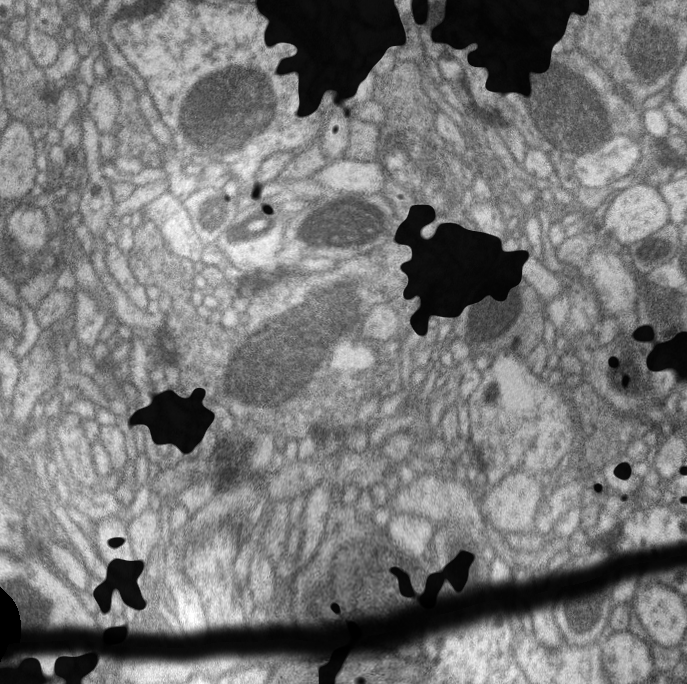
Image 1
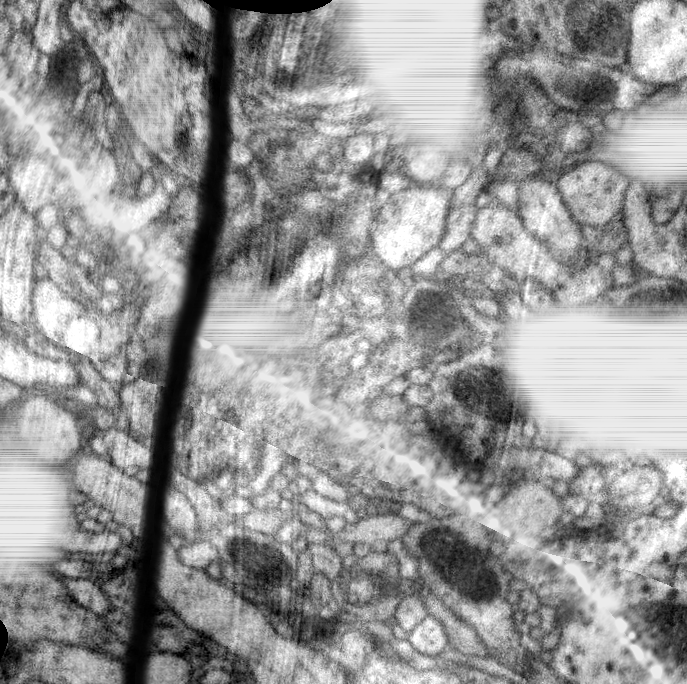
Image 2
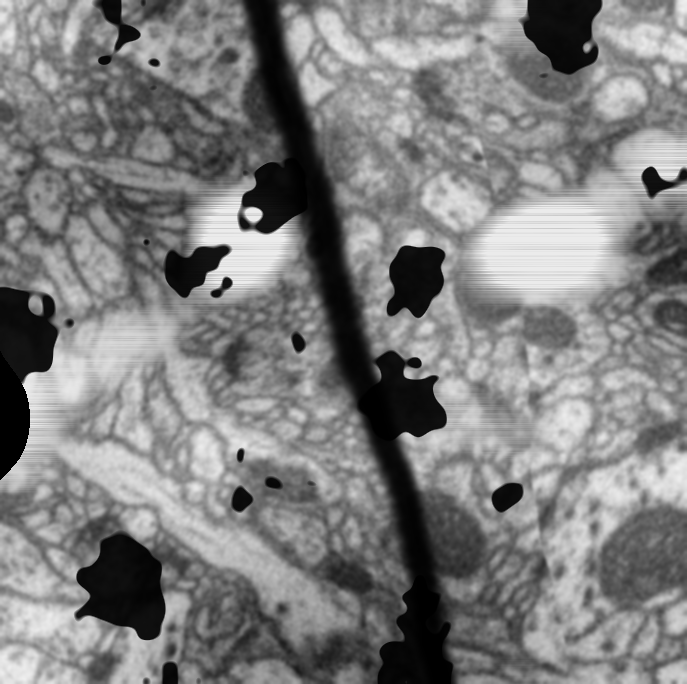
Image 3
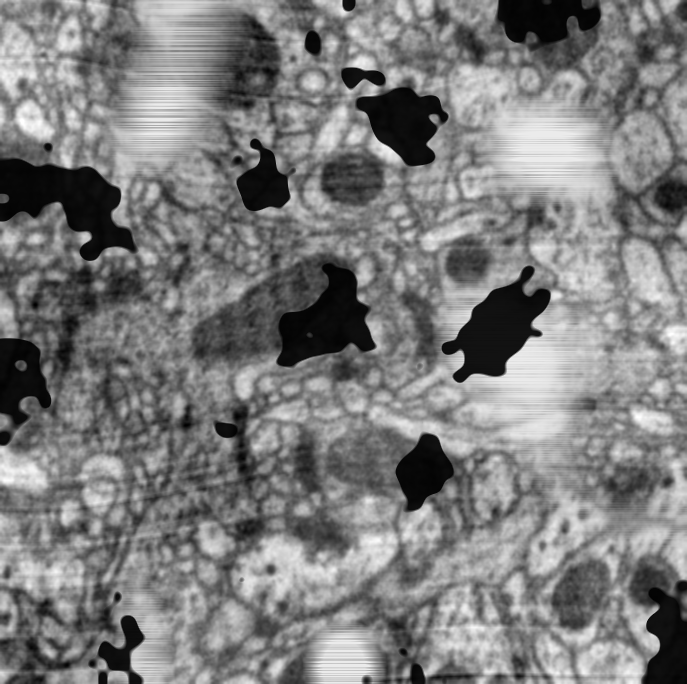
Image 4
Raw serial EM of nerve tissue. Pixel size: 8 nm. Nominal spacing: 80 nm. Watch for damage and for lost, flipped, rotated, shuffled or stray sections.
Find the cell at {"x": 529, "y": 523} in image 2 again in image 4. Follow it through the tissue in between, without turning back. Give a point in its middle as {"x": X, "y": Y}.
{"x": 485, "y": 414}

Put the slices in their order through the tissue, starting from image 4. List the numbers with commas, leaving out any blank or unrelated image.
4, 1, 3, 2

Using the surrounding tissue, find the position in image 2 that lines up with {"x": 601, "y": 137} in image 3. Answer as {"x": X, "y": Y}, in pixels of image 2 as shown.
{"x": 551, "y": 178}

